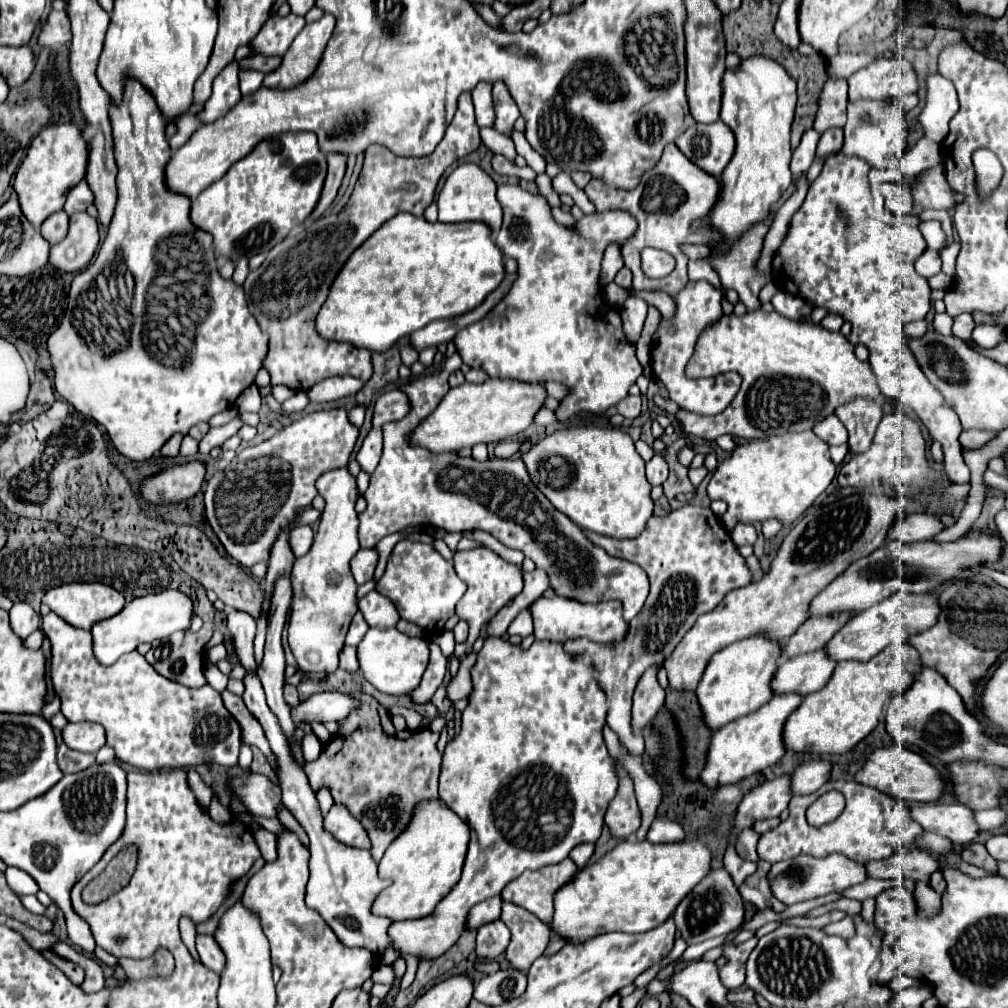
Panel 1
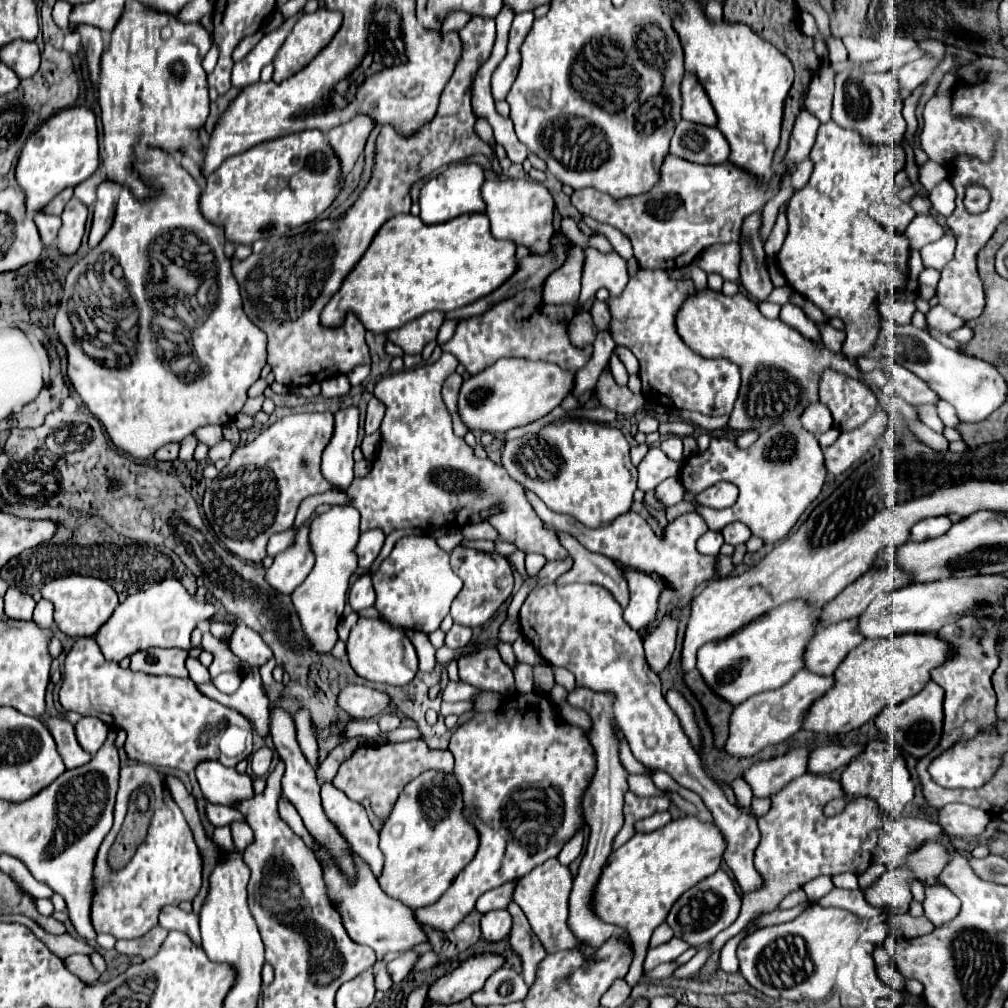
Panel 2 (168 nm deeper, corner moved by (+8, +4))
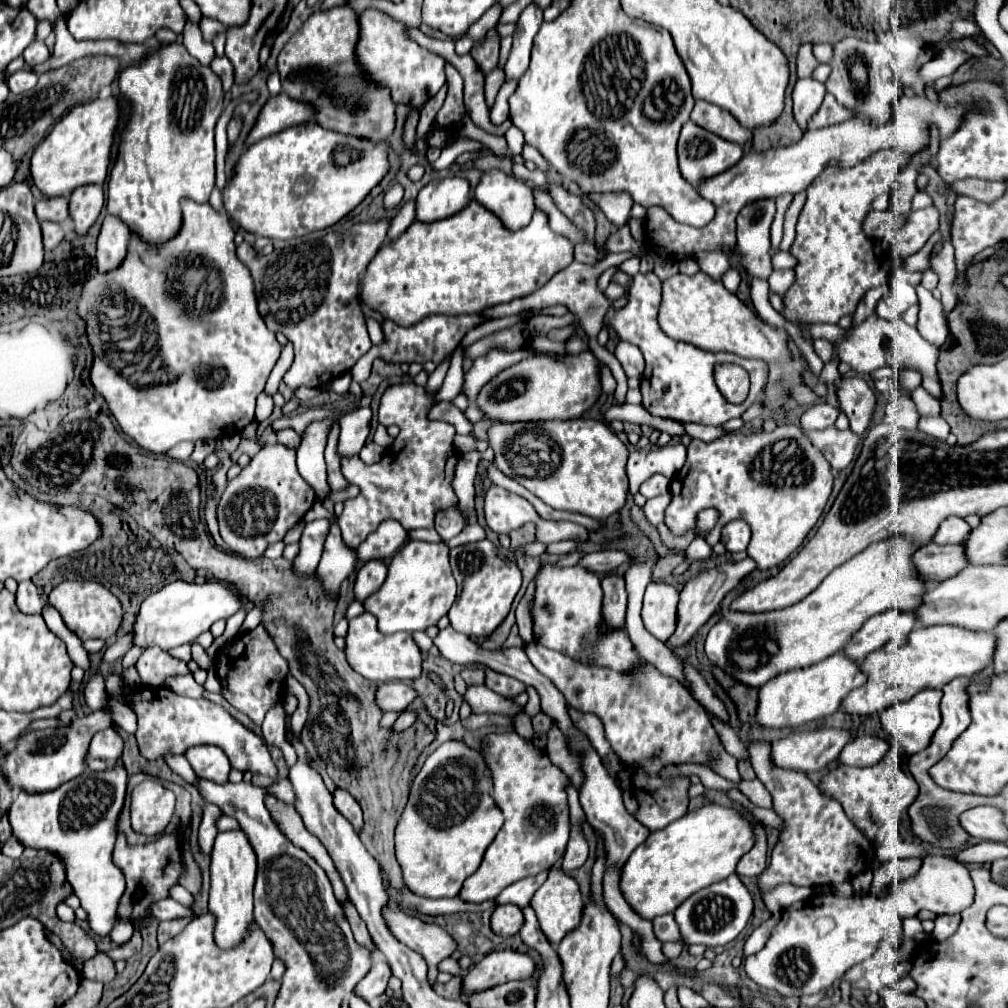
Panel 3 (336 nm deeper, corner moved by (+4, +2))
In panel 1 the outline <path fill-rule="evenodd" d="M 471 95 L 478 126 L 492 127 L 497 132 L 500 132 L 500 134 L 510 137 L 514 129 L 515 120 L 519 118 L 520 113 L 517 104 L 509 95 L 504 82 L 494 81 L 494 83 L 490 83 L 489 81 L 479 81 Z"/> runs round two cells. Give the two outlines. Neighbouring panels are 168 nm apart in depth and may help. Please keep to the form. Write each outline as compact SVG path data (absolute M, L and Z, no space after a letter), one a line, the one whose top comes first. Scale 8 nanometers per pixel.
M479 81L471 92L476 122L479 127L492 127L494 124L494 104L492 83Z
M503 81L492 83L492 99L494 104L494 124L492 128L500 134L504 134L504 136L510 137L515 120L519 118L520 113Z

